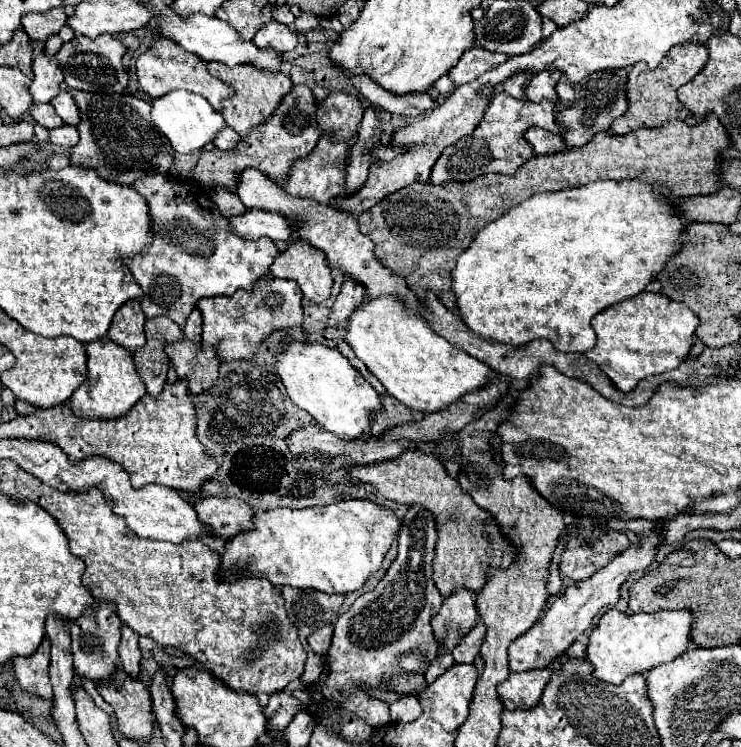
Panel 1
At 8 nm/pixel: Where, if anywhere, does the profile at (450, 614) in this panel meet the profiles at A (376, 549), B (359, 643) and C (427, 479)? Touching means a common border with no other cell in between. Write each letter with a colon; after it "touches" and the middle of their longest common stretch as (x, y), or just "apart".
A: apart
B: touches (431, 625)
C: touches (459, 589)

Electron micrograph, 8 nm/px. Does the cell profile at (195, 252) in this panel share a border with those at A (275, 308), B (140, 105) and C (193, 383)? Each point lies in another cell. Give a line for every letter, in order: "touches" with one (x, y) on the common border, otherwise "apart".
A: touches (234, 292)
B: touches (149, 173)
C: touches (188, 317)

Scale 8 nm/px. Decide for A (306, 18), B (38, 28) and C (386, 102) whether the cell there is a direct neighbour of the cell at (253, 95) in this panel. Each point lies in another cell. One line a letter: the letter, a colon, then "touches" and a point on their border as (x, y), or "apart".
A: apart
B: apart
C: apart

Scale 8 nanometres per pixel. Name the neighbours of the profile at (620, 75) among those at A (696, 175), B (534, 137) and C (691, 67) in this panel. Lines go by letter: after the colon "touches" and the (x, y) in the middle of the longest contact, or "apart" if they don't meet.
A: touches (589, 141)
B: touches (566, 141)
C: touches (627, 101)

